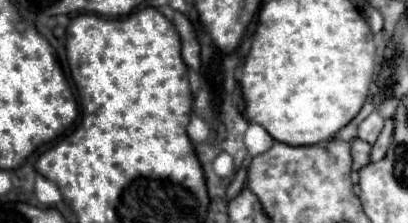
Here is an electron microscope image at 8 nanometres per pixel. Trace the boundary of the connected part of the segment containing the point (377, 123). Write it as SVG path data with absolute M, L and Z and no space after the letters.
M373 111L373 113L359 125L359 135L357 135L357 137L361 137L361 139L367 141L367 143L375 143L377 137L379 137L379 133L381 133L381 129L383 129L383 125L385 125L385 119L379 115L379 111Z

